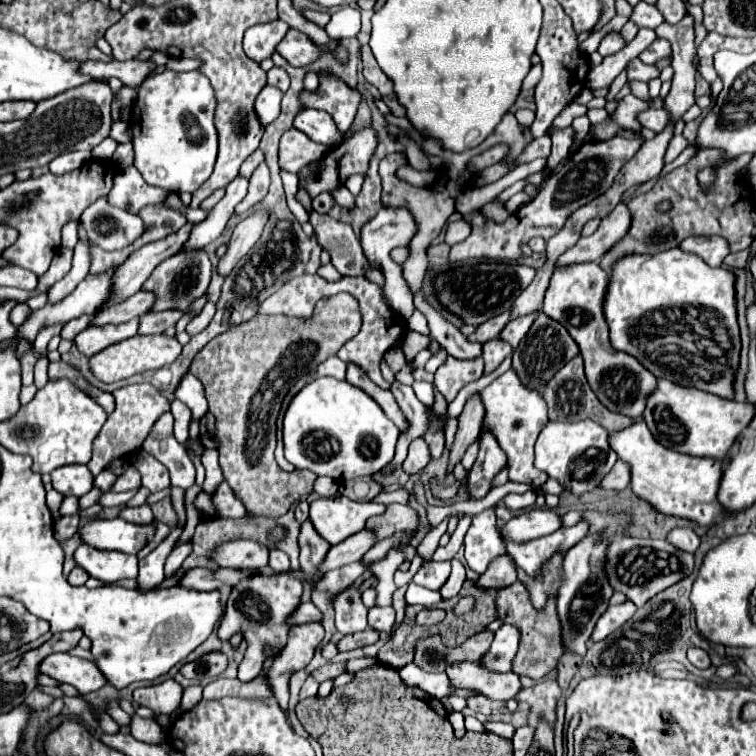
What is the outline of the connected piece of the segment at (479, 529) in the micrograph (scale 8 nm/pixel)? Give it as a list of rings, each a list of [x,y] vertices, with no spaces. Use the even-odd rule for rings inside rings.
[[[489,507],[479,515],[473,515],[473,523],[467,531],[465,559],[473,571],[483,573],[487,563],[499,555],[505,555],[505,543],[499,537],[493,507]]]

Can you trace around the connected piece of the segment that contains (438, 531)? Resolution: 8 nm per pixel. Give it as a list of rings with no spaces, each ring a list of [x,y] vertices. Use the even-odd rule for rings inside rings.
[[[455,513],[455,515],[449,515],[449,517],[445,517],[437,527],[433,527],[425,537],[423,537],[423,541],[419,543],[419,547],[417,547],[417,551],[425,557],[425,559],[431,559],[431,555],[433,555],[433,551],[437,549],[437,543],[439,543],[439,539],[441,539],[441,535],[447,531],[447,523],[449,523],[449,519],[451,517],[461,517],[461,513]]]

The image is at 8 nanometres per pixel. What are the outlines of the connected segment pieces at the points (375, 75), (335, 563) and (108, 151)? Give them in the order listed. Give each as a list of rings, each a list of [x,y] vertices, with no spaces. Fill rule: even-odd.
[[[361,45],[361,59],[363,59],[363,75],[365,75],[365,79],[379,89],[379,93],[383,95],[383,101],[389,105],[391,113],[393,115],[405,115],[405,107],[397,101],[391,79],[379,69],[369,45]]]
[[[361,529],[359,533],[347,537],[345,541],[333,545],[327,553],[327,559],[323,563],[323,569],[321,575],[325,575],[327,571],[331,569],[337,569],[337,567],[343,567],[347,563],[353,563],[353,561],[359,561],[373,545],[377,543],[377,533],[373,529]]]
[[[107,137],[99,147],[93,149],[93,159],[111,159],[111,155],[115,153],[115,149],[117,149],[117,141],[111,139],[111,137]]]

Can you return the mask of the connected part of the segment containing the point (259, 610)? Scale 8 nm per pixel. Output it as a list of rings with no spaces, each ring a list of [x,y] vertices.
[[[291,571],[285,573],[273,573],[273,575],[263,575],[263,573],[253,573],[245,579],[241,579],[235,587],[231,587],[227,605],[225,605],[225,615],[219,625],[219,637],[229,639],[233,633],[243,633],[247,639],[249,647],[245,651],[243,661],[239,663],[239,679],[241,681],[251,681],[259,675],[261,665],[263,665],[263,643],[271,643],[273,653],[277,653],[277,647],[283,647],[287,643],[287,625],[285,617],[299,605],[303,585],[297,577],[291,575]]]

